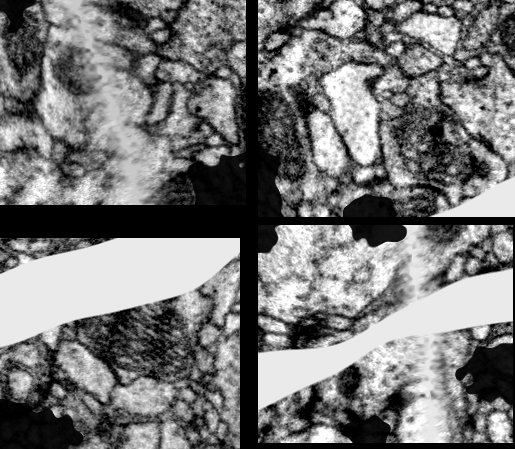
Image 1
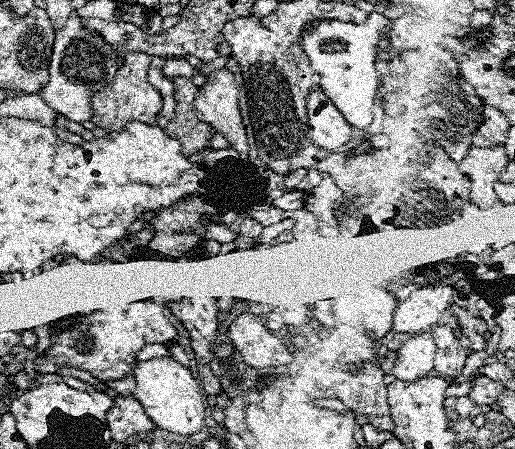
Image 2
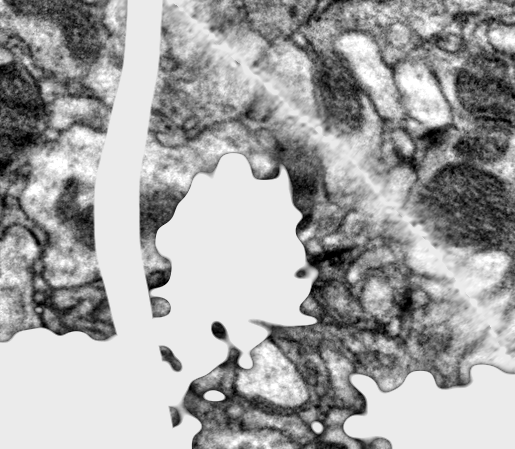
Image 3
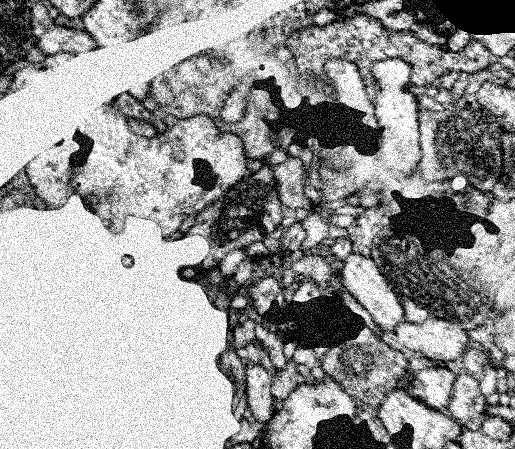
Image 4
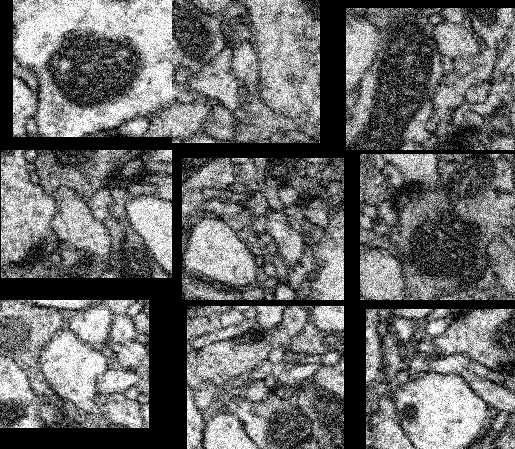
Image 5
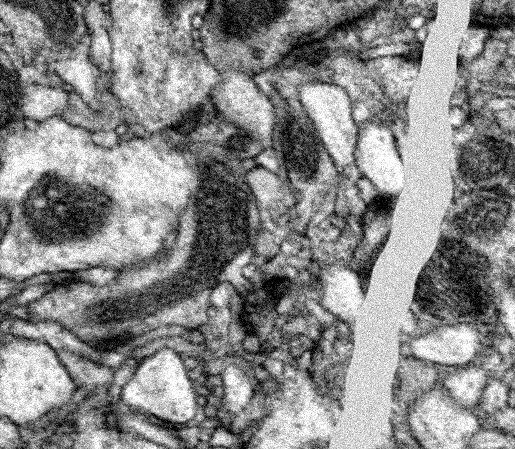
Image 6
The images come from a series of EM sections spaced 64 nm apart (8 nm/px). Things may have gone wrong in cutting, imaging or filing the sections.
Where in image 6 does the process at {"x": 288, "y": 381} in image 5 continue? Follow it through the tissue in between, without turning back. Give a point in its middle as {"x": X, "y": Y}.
{"x": 502, "y": 103}

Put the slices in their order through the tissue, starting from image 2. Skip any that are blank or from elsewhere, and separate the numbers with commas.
2, 1, 4, 3, 6, 5

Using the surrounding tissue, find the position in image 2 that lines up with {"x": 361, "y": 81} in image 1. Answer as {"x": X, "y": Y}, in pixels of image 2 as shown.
{"x": 351, "y": 47}

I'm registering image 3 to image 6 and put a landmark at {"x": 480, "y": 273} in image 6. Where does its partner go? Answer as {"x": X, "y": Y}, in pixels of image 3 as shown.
{"x": 493, "y": 194}

